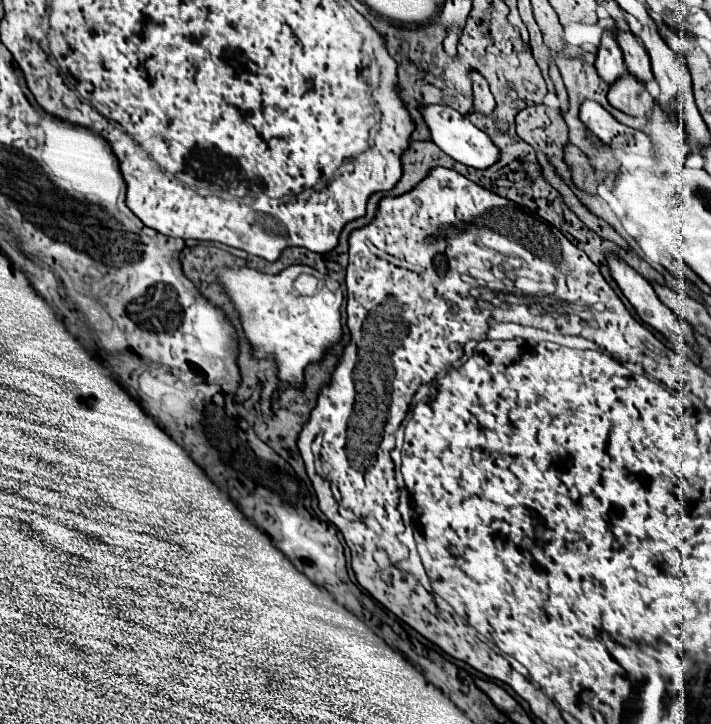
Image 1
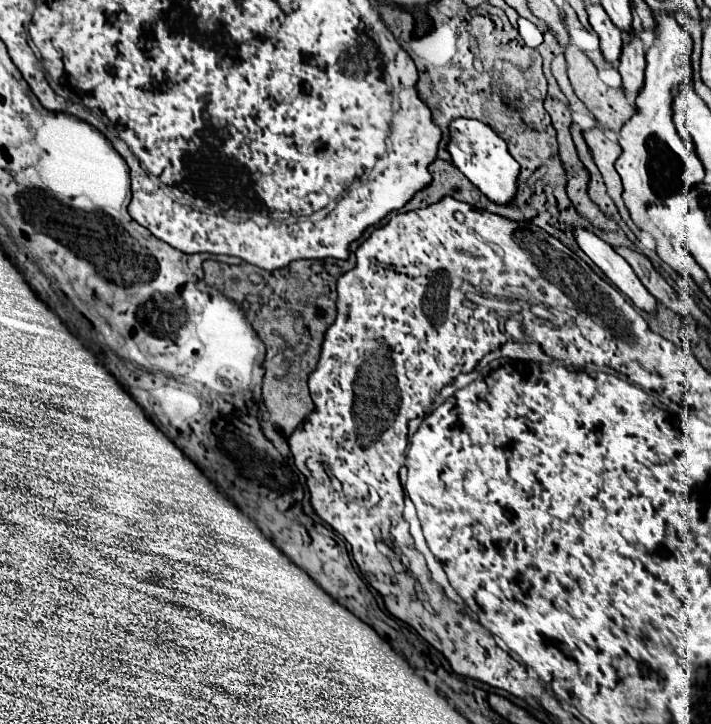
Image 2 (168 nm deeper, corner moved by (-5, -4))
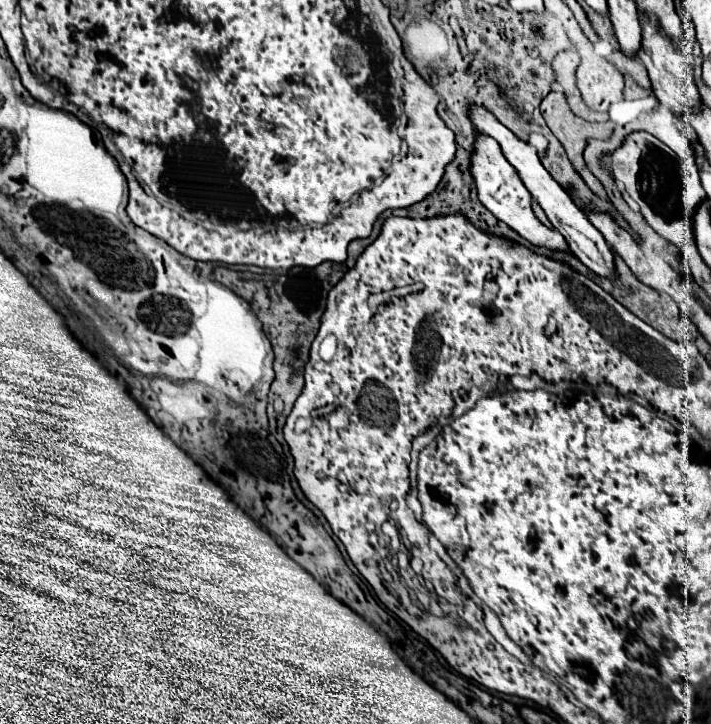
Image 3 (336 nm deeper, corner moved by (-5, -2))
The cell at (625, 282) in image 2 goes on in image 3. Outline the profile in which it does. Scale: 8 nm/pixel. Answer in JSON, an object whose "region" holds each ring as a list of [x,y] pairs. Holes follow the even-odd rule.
{"region":[[[471,105],[469,115],[471,115],[471,121],[473,121],[473,125],[475,125],[477,131],[487,133],[487,135],[491,135],[491,137],[495,137],[495,139],[499,141],[499,145],[501,145],[503,155],[507,157],[507,161],[519,171],[519,177],[523,179],[523,183],[527,185],[527,189],[531,191],[531,195],[539,201],[539,205],[543,207],[547,219],[549,219],[549,221],[553,223],[553,227],[565,237],[569,249],[583,261],[583,265],[589,267],[593,273],[601,275],[601,277],[607,277],[607,279],[609,279],[609,277],[611,277],[611,279],[617,277],[615,255],[613,255],[611,247],[607,245],[607,241],[603,239],[603,235],[591,225],[591,221],[585,217],[585,213],[573,203],[573,199],[569,197],[569,193],[547,173],[547,169],[545,169],[543,163],[539,161],[535,149],[533,149],[529,143],[517,139],[517,137],[515,137],[505,125],[501,125],[489,111]]]}

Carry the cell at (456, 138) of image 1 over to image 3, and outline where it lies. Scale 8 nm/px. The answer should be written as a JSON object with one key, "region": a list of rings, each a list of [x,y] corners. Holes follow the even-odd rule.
{"region":[[[475,131],[475,143],[473,143],[473,153],[471,153],[469,173],[475,181],[479,201],[489,211],[493,211],[497,219],[501,219],[511,229],[515,229],[531,245],[543,245],[549,249],[563,249],[563,251],[567,249],[563,235],[555,229],[545,227],[535,217],[535,213],[531,209],[533,197],[529,197],[529,189],[525,189],[525,185],[521,185],[521,177],[517,177],[517,169],[513,169],[513,165],[509,165],[509,161],[505,161],[505,155],[501,153],[501,145],[497,145],[497,141],[493,141],[491,137],[485,137],[483,133],[477,133],[477,131]]]}

